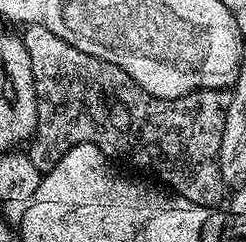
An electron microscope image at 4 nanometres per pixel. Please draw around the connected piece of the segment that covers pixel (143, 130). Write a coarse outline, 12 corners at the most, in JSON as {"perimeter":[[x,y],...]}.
{"perimeter":[[24,26],[40,173],[95,143],[204,209],[230,90],[153,97]]}

